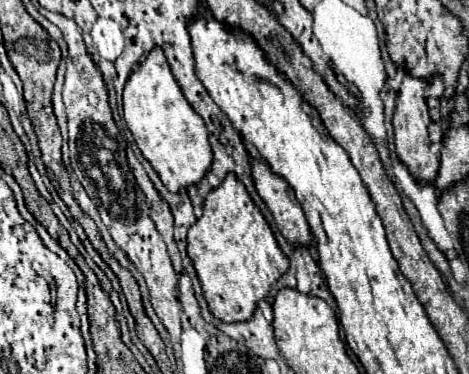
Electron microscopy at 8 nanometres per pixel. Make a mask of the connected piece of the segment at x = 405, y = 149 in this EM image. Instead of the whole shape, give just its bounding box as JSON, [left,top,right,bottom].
[393,71,439,181]

